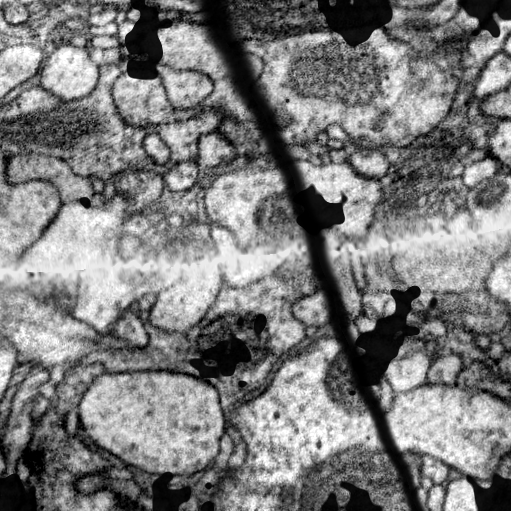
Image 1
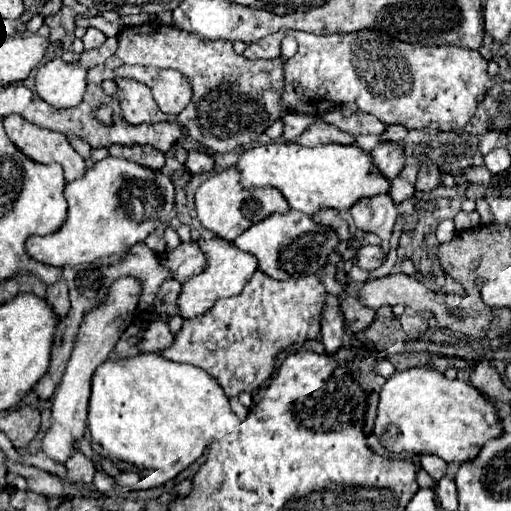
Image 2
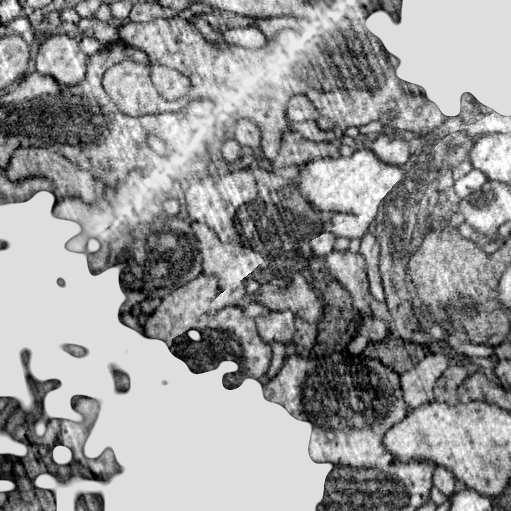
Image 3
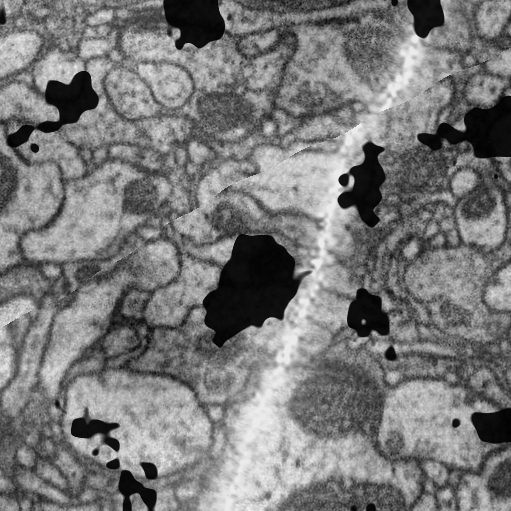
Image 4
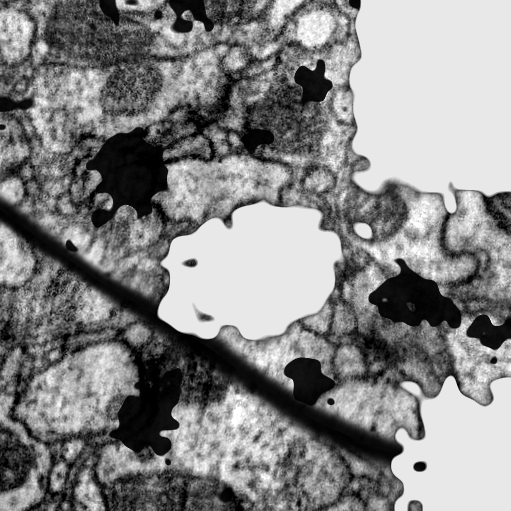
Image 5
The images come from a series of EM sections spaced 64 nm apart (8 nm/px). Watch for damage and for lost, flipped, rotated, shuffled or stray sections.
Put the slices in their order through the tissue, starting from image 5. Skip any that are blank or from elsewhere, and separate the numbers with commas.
5, 2, 4, 1, 3

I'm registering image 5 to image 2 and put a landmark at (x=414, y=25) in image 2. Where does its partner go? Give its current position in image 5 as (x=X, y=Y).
(x=101, y=40)

